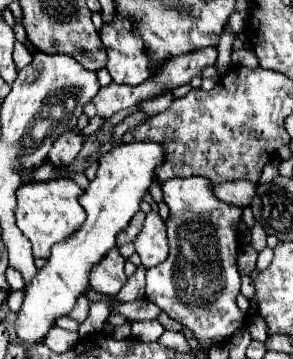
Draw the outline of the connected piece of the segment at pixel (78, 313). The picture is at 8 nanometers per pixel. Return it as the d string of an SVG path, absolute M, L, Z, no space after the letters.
M79 296L77 302L75 302L75 306L73 306L73 310L71 310L67 316L73 318L73 320L77 320L79 324L85 322L85 318L89 316L89 304L91 304L91 302L89 302L85 296Z

